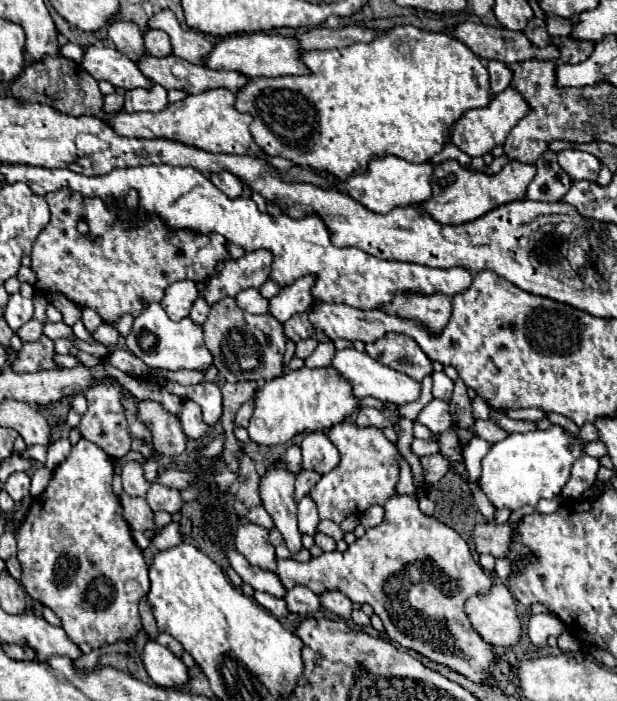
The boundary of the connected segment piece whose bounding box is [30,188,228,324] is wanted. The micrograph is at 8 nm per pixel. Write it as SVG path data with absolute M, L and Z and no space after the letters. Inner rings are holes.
M68 188L50 192L46 202L52 216L38 234L30 254L32 270L38 276L36 290L62 292L78 306L94 308L108 324L122 314L136 316L150 302L160 302L164 290L178 280L204 280L208 272L214 272L218 260L228 260L224 236L168 232L160 220L144 220L144 224L156 224L156 230L142 224L132 228L132 224L120 224L102 200L84 200ZM78 220L86 220L90 232L80 234L76 228Z

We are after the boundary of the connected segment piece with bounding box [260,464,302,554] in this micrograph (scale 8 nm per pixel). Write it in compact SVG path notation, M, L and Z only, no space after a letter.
M284 464L268 466L266 474L260 478L260 498L266 512L272 516L274 526L282 532L284 542L292 554L302 550L300 532L296 524L296 502L294 502L294 480L296 474Z

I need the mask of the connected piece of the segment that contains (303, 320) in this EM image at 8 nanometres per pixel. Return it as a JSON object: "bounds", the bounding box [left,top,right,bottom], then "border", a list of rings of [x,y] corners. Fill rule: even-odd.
{"bounds":[284,312,314,342],"border":[[[302,312],[302,314],[296,314],[292,316],[286,324],[284,324],[284,332],[286,332],[286,338],[294,340],[294,342],[300,342],[300,340],[306,340],[314,334],[314,328],[308,320],[308,312]]]}

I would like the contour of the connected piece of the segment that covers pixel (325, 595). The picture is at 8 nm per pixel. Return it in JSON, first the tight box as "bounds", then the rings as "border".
{"bounds":[320,590,352,618],"border":[[[328,590],[328,592],[322,592],[320,594],[320,604],[324,610],[332,612],[332,614],[338,614],[340,618],[350,618],[350,612],[352,612],[352,600],[340,592],[340,590]]]}

